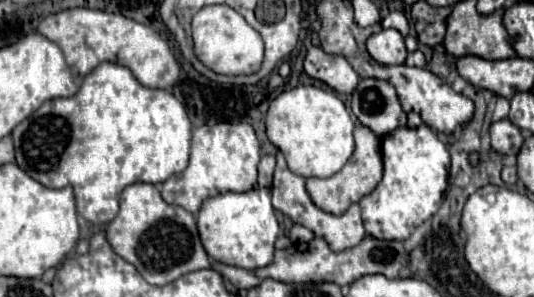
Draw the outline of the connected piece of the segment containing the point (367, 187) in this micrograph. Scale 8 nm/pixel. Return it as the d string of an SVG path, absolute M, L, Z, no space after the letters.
M363 124L355 126L353 132L355 138L355 152L349 158L349 162L343 166L343 170L339 170L337 174L329 176L329 178L307 178L307 192L311 196L311 200L315 202L317 208L321 208L323 212L329 214L343 214L351 204L359 202L365 194L373 192L373 188L379 184L381 176L383 176L383 164L381 164L381 140Z

